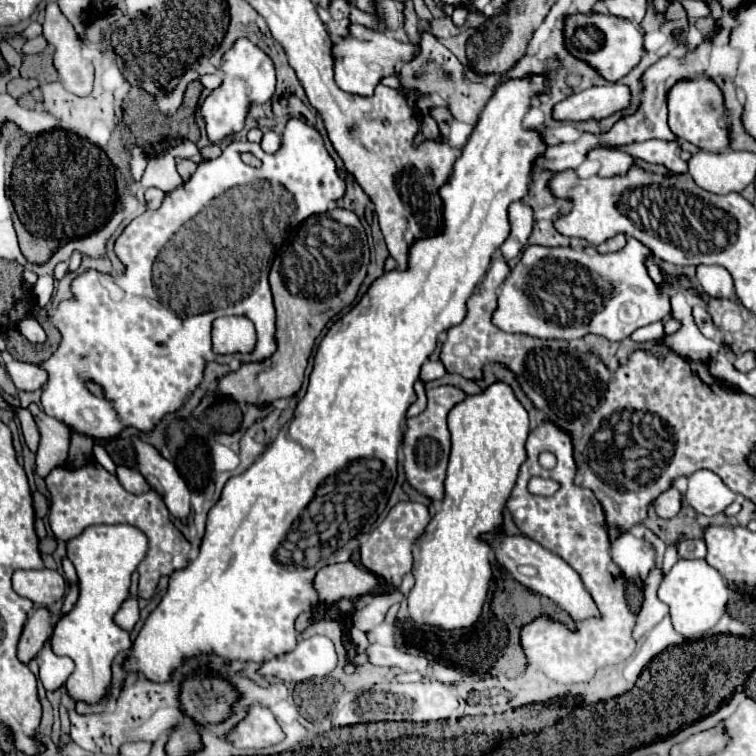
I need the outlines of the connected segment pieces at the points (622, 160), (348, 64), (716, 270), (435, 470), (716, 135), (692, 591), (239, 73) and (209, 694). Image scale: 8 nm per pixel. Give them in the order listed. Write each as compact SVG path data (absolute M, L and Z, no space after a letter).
M594 149L588 153L588 159L598 163L600 177L614 177L620 173L628 173L628 169L636 161L632 155L616 149Z
M350 25L348 35L342 37L332 45L334 55L334 75L340 89L354 93L354 95L372 95L374 87L384 75L390 75L394 71L394 65L398 59L412 59L412 53L416 51L416 45L402 43L394 39L388 33L364 29L364 25Z
M696 267L696 279L710 297L728 297L732 293L732 277L724 267Z
M440 385L428 389L428 407L420 415L406 419L406 431L402 443L406 479L418 493L436 501L444 499L444 477L446 477L446 465L450 453L450 433L446 427L446 415L464 397L466 393L452 385Z
M704 75L700 81L680 81L668 91L668 125L684 141L690 141L702 151L722 153L730 149L730 125L724 105L724 93L712 77Z
M678 559L678 563L664 575L658 587L658 599L670 607L674 629L686 639L700 639L726 611L728 585L722 575L712 569L706 559Z
M240 37L240 39L224 53L220 71L224 73L222 85L216 87L216 89L212 89L210 95L208 95L206 99L202 99L202 103L200 103L200 107L198 107L198 113L200 113L200 117L204 119L204 131L206 131L210 143L220 143L222 139L226 139L226 137L236 135L238 131L242 131L244 125L246 125L248 107L250 107L250 105L262 105L262 103L270 101L270 99L274 97L274 91L276 91L276 69L274 69L274 61L272 61L256 43L252 43L248 37Z
M194 675L188 677L182 687L182 707L192 723L218 723L228 717L234 703L234 689L218 677Z

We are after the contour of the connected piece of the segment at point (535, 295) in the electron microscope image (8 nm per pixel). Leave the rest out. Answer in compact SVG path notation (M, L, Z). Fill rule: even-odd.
M628 237L628 243L622 251L608 255L584 255L566 247L550 249L540 245L528 245L500 289L498 307L492 313L492 323L506 333L524 333L538 339L570 341L588 333L596 333L610 341L622 341L634 329L650 325L654 321L662 321L662 317L670 313L670 297L666 293L666 287L664 291L658 291L654 281L646 273L646 255L648 249L634 237Z

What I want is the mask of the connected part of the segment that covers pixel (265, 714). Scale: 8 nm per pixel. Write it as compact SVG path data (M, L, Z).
M250 705L246 717L232 727L224 739L234 747L270 747L284 739L280 725L268 707Z

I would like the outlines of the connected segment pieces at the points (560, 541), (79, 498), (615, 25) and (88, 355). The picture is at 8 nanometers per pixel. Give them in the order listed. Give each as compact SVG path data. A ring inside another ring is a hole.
M544 419L526 441L526 461L520 467L516 485L506 501L506 509L510 511L516 527L548 551L562 557L584 581L584 587L596 601L600 609L600 617L588 617L588 621L576 621L576 629L570 629L562 621L552 621L548 615L534 617L520 631L520 643L528 665L542 671L548 679L556 683L584 683L590 681L598 667L616 665L626 661L634 649L636 641L632 637L636 615L630 611L624 595L624 575L620 567L612 561L608 553L608 531L604 521L604 511L596 501L594 493L584 487L576 487L572 483L576 473L576 461L572 453L572 437L568 431L560 429L554 421ZM542 451L550 451L556 455L558 463L554 469L544 469L538 463L538 455ZM530 477L546 477L560 483L560 489L552 497L532 495L528 491Z
M98 461L86 463L78 469L56 467L50 471L50 475L44 481L46 481L50 499L52 499L48 521L58 539L68 541L68 539L80 535L84 531L84 527L102 525L102 523L106 523L106 525L130 523L146 533L146 537L150 541L150 551L144 557L144 561L138 565L138 573L140 573L138 595L140 597L150 599L154 595L158 579L162 575L170 575L172 571L188 565L190 541L170 521L170 513L164 505L164 499L154 489L150 489L142 495L128 493L118 483L118 479L110 471L106 471Z
M596 13L596 15L590 15L590 17L584 17L584 15L572 15L572 17L566 17L566 23L578 23L580 27L596 27L602 31L604 35L604 41L598 49L594 51L582 51L582 49L576 49L578 51L578 57L586 59L594 69L600 71L600 75L608 81L618 81L622 79L626 73L630 73L642 59L642 33L636 25L632 25L630 21L624 21L624 19L618 19L618 17L612 17L612 15L602 15L602 13Z
M296 117L288 119L284 135L282 135L282 147L280 147L280 151L276 155L268 155L266 151L260 149L260 145L250 143L250 141L244 141L244 143L242 141L232 141L232 143L228 143L228 147L222 151L222 155L218 159L200 163L196 173L184 185L180 185L174 191L166 193L166 199L164 199L160 209L144 211L144 215L136 217L124 229L124 233L118 237L114 249L116 249L116 255L126 265L124 275L110 277L110 275L98 273L98 271L86 271L84 275L76 277L74 283L72 283L72 291L74 291L76 299L74 301L62 301L56 309L48 311L50 321L62 333L62 341L60 341L58 349L52 353L52 357L46 359L40 365L40 367L44 367L48 371L48 385L46 385L44 393L42 393L44 413L54 417L54 419L58 419L58 421L62 421L62 423L66 423L70 429L74 429L78 433L84 433L84 435L90 435L94 439L112 439L126 425L132 425L132 427L136 427L140 431L150 431L164 417L164 413L176 411L176 409L182 407L184 399L202 381L202 369L204 369L206 361L218 361L218 363L228 363L230 367L236 367L236 365L240 365L244 361L262 361L262 359L270 357L274 353L274 349L276 349L276 343L274 343L274 305L272 305L272 295L270 295L270 287L268 287L268 271L270 271L274 253L278 251L278 247L280 247L280 243L284 239L284 233L288 229L292 229L298 223L302 223L310 215L318 215L318 213L330 211L334 207L334 203L344 195L344 189L346 189L344 179L338 175L336 163L330 157L330 153L326 151L320 133L312 125L306 125L304 121L300 121ZM244 151L250 151L256 157L260 157L262 159L262 167L250 167L250 165L242 163L240 155ZM222 315L244 315L244 317L248 317L254 323L254 327L256 327L256 347L254 347L254 351L250 351L250 353L230 353L230 355L216 355L212 351L212 339L210 339L212 321L216 317L222 317ZM86 379L98 381L104 387L106 397L98 399L98 397L90 395L86 391L86 387L84 387Z

